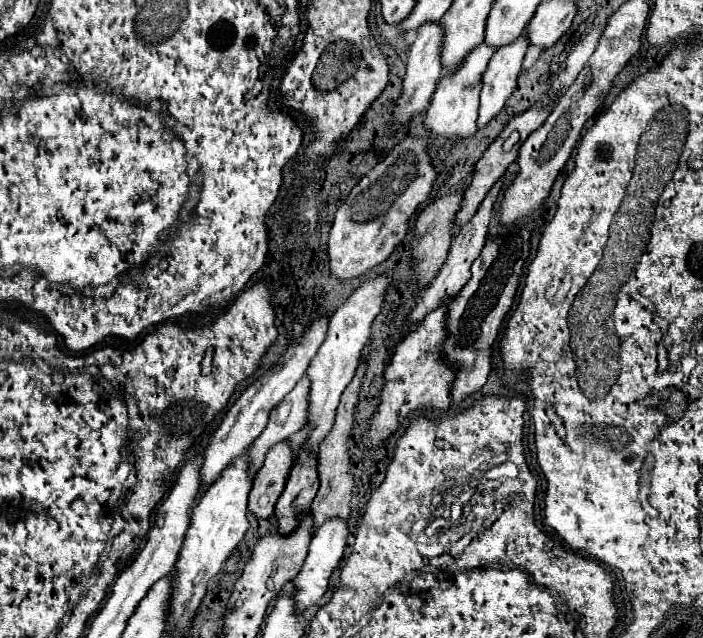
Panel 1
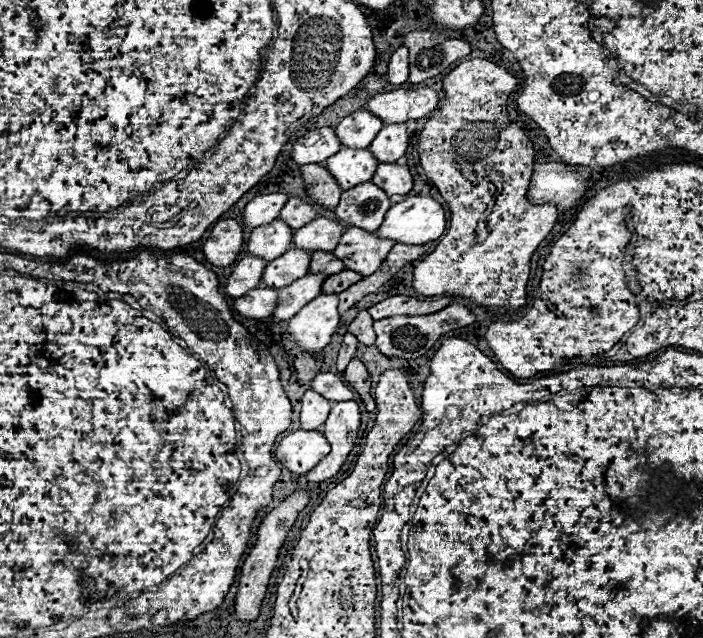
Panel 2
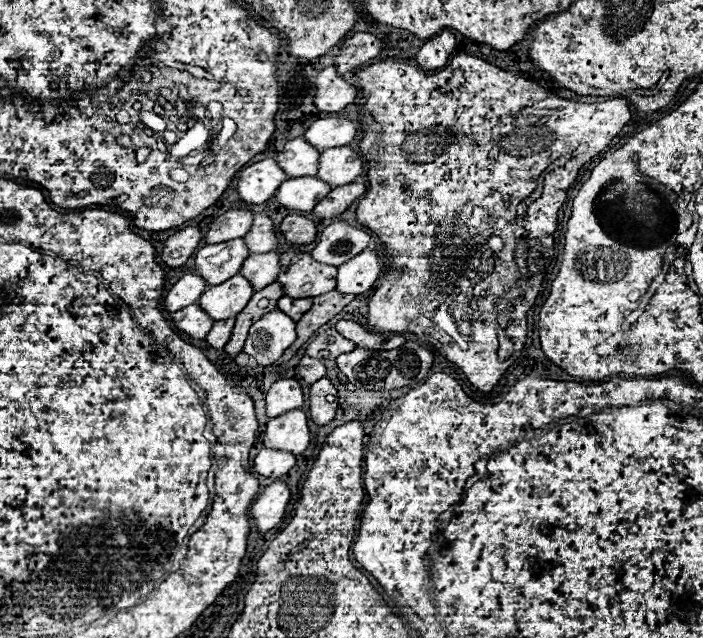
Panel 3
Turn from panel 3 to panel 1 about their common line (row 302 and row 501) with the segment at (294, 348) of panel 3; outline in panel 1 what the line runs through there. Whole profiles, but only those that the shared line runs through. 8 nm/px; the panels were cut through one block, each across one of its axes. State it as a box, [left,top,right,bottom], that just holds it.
[312,348,368,532]

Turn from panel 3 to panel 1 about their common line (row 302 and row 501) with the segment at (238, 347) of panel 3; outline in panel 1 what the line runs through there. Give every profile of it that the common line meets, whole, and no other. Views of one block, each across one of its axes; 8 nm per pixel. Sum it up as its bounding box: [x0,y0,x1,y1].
[248,442,290,518]

